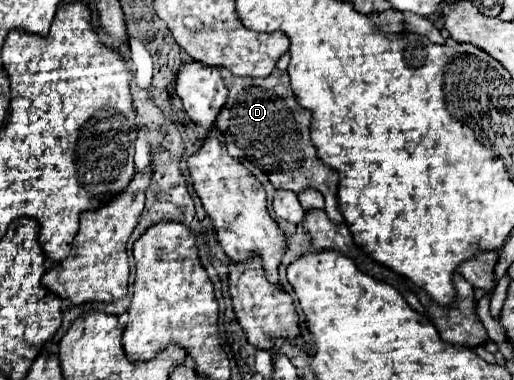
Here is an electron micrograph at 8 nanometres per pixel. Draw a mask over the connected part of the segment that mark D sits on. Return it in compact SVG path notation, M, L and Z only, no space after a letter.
M219 68L227 82L227 104L219 110L215 120L217 128L225 136L227 150L235 160L247 160L267 174L271 184L279 190L301 192L303 188L315 188L325 198L325 212L331 222L343 222L343 214L337 204L339 174L333 168L319 162L317 150L311 144L311 112L293 96L287 72L271 72L267 78L241 78Z

